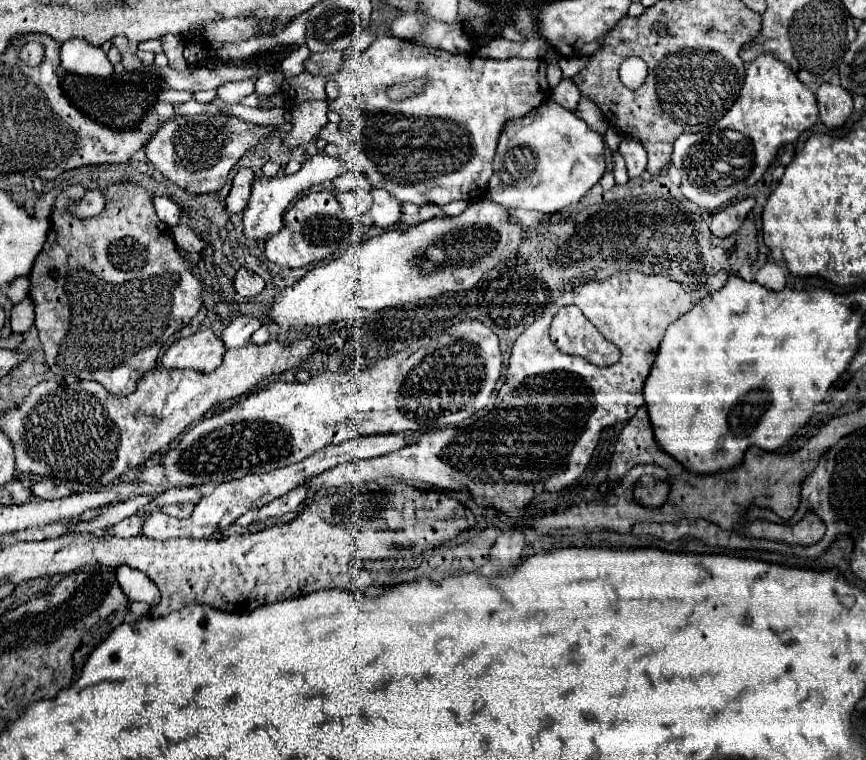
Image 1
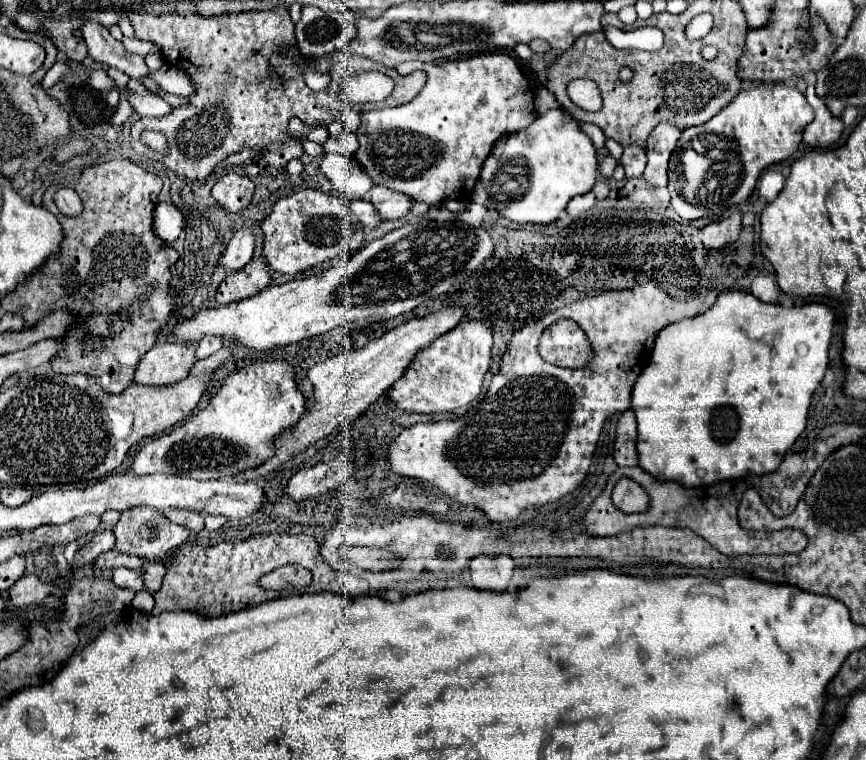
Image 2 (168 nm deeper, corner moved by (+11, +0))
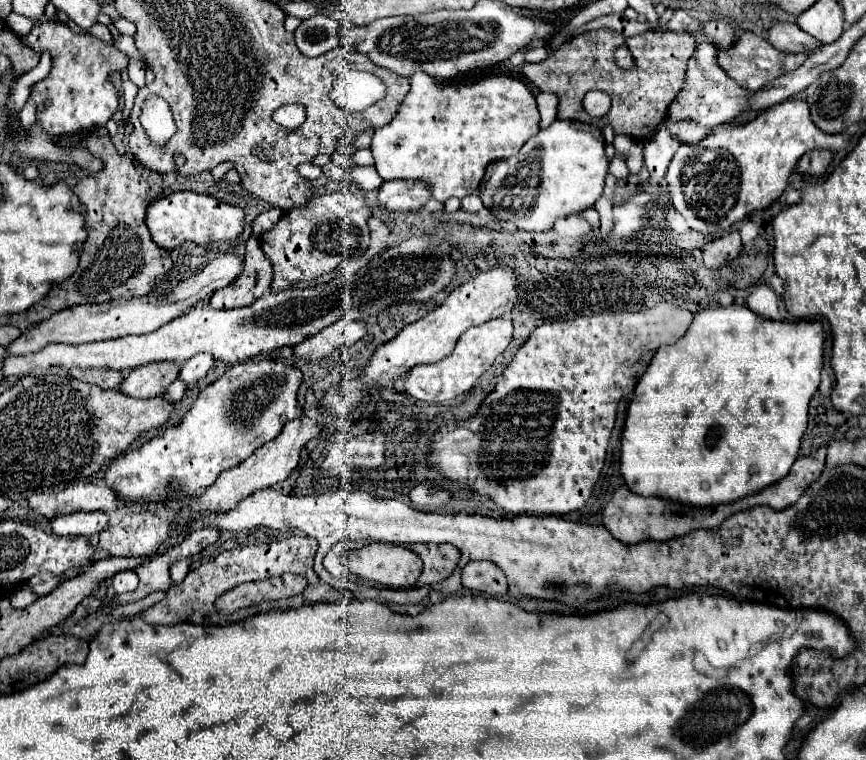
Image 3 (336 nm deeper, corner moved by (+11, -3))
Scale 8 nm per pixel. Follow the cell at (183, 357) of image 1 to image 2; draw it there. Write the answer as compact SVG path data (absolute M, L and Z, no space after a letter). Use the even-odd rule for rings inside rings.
M157 341L153 349L139 361L135 383L169 385L185 379L197 363L197 347L193 343Z

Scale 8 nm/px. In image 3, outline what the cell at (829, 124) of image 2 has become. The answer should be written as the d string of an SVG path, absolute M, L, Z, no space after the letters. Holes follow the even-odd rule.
M813 150L813 152L805 154L805 156L799 160L797 172L799 172L801 176L821 178L821 176L825 176L831 160L833 160L833 154L831 154L829 150Z

